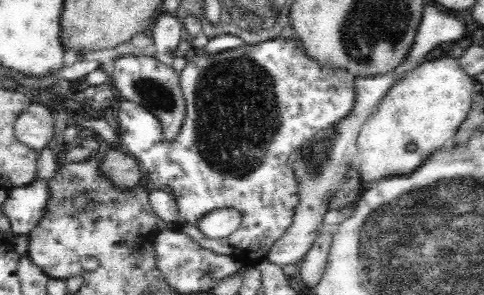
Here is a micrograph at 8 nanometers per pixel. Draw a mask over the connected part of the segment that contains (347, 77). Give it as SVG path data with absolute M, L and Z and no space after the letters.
M297 37L292 39L275 38L257 45L243 44L237 49L231 49L231 51L223 51L223 53L217 55L201 55L194 60L188 60L187 65L180 73L180 88L185 100L184 120L180 130L177 130L176 136L173 136L172 140L165 140L161 121L157 119L157 116L139 104L122 99L118 107L120 142L127 149L126 153L133 156L137 162L140 162L141 170L144 172L145 185L149 188L160 189L175 200L179 214L179 223L177 223L175 229L187 234L201 247L217 253L217 255L223 255L223 243L221 241L209 241L197 229L196 221L202 215L216 207L233 207L239 210L242 217L241 225L239 225L239 229L236 229L227 237L227 245L231 247L231 256L241 262L243 267L256 264L266 257L271 246L284 235L292 223L292 209L296 207L297 203L297 186L296 175L288 167L289 156L299 145L309 141L320 129L331 127L333 123L340 120L340 117L352 108L352 101L355 100L354 76L343 68L333 66L333 64L319 64L317 61L309 59L309 56L305 55L305 48L301 47L301 40L298 40Z

